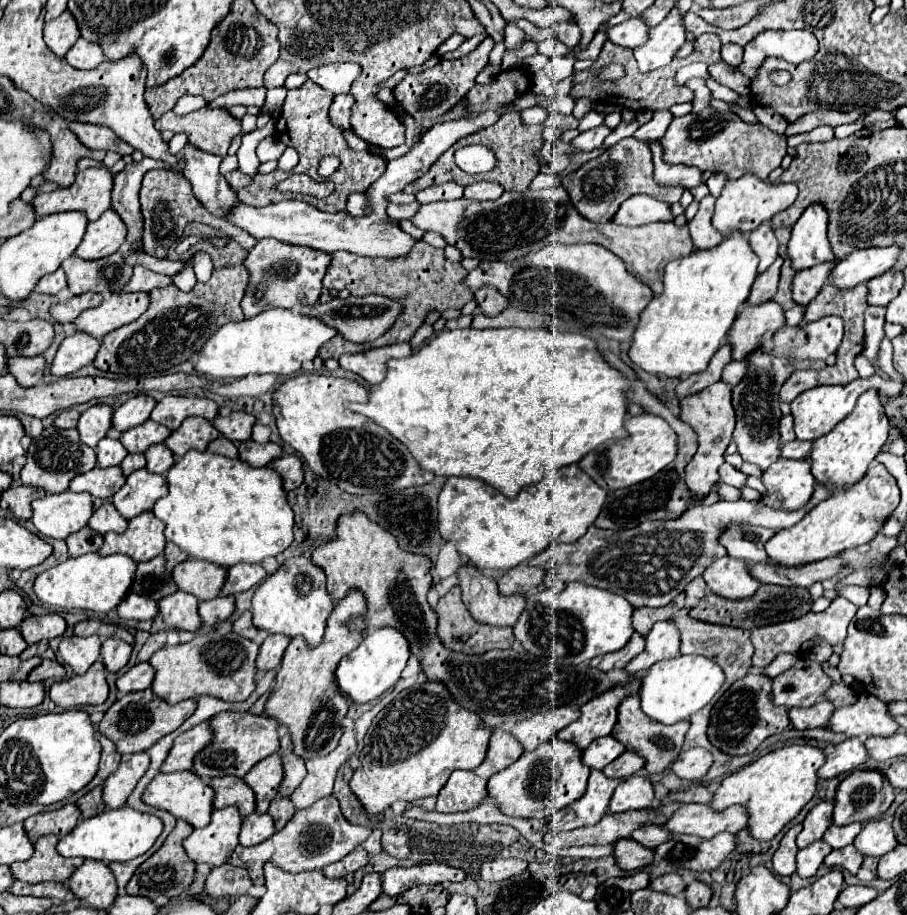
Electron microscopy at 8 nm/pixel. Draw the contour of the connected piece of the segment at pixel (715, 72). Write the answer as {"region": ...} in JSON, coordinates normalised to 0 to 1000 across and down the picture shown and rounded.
{"region":[[[793,67],[788,71],[782,71],[782,82],[784,86],[788,86],[791,91],[808,97],[810,102],[815,104],[826,104],[826,93],[828,93],[828,86],[821,84],[815,75],[810,73],[804,73],[802,69]]]}

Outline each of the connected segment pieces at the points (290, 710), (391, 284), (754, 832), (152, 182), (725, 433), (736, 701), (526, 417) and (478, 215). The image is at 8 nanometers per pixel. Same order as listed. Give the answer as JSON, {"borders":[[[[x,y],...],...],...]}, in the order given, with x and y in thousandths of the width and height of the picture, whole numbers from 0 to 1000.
{"borders":[[[[387,646],[380,655],[376,655],[361,677],[361,687],[356,694],[356,703],[347,709],[341,709],[334,696],[325,696],[319,707],[314,709],[310,729],[303,738],[303,749],[297,757],[297,764],[292,768],[292,781],[305,786],[310,792],[314,792],[321,801],[323,810],[323,823],[332,830],[343,827],[356,827],[363,825],[376,803],[378,795],[376,788],[383,781],[383,764],[372,755],[369,749],[369,727],[396,705],[400,698],[398,690],[387,690],[383,685],[383,679],[391,672],[402,670],[402,655],[396,646]]],[[[460,263],[458,272],[444,281],[444,283],[409,283],[409,281],[396,281],[383,274],[367,277],[367,287],[356,305],[358,316],[385,316],[387,322],[424,322],[433,325],[444,333],[442,344],[438,346],[438,353],[422,364],[418,370],[409,375],[387,375],[378,373],[378,368],[372,368],[369,373],[361,373],[356,381],[352,381],[354,392],[374,392],[374,388],[380,386],[396,386],[411,379],[431,377],[438,373],[451,373],[453,366],[462,360],[462,355],[469,351],[473,340],[491,340],[491,338],[508,338],[515,329],[521,327],[519,316],[510,309],[515,303],[515,296],[508,292],[508,287],[497,287],[491,283],[488,272],[475,270],[469,263]]],[[[870,814],[857,821],[850,821],[826,834],[824,838],[806,845],[795,854],[791,864],[786,867],[784,882],[786,886],[797,886],[806,880],[819,880],[826,891],[824,908],[835,919],[852,917],[899,869],[901,862],[901,840],[907,836],[910,825],[903,816],[894,814]]],[[[166,185],[158,193],[158,204],[155,204],[155,233],[160,239],[160,252],[158,252],[158,274],[173,281],[173,283],[184,283],[186,270],[191,270],[193,261],[200,261],[202,250],[211,242],[219,242],[226,246],[233,246],[235,250],[244,252],[244,257],[259,261],[268,272],[277,272],[283,263],[268,250],[255,246],[246,237],[233,235],[213,213],[208,198],[202,193],[202,189],[191,189],[186,185]]],[[[793,416],[782,421],[768,432],[751,436],[751,460],[760,462],[768,473],[768,493],[762,506],[755,510],[755,530],[762,539],[762,548],[773,548],[784,537],[791,537],[793,517],[791,513],[797,508],[797,495],[806,484],[806,473],[810,469],[810,449],[806,445],[806,421]]],[[[826,736],[810,744],[784,775],[779,805],[802,825],[824,825],[830,823],[846,805],[859,803],[865,795],[870,795],[868,775],[850,768],[850,742],[841,736]]],[[[499,360],[499,362],[486,362],[480,368],[475,368],[462,384],[458,384],[453,390],[444,392],[431,392],[427,395],[427,410],[424,414],[407,427],[407,438],[405,440],[380,440],[383,447],[402,454],[405,458],[413,460],[416,464],[422,464],[436,480],[440,480],[458,504],[466,508],[469,515],[475,515],[480,519],[488,521],[524,521],[535,526],[537,530],[546,532],[548,537],[557,539],[557,543],[566,545],[577,532],[588,530],[596,526],[605,515],[616,515],[623,508],[638,506],[652,491],[658,486],[671,482],[671,480],[687,480],[691,478],[691,471],[687,467],[689,456],[691,456],[691,445],[689,445],[689,427],[693,425],[693,416],[685,412],[682,405],[674,403],[665,390],[660,388],[656,373],[647,370],[641,364],[610,364],[605,360]]],[[[612,202],[607,207],[599,209],[559,209],[548,220],[524,220],[524,217],[504,217],[504,220],[482,220],[464,224],[462,231],[453,237],[453,244],[466,252],[482,252],[488,257],[488,261],[495,268],[502,268],[510,281],[524,281],[528,285],[566,285],[572,283],[585,274],[594,274],[596,270],[605,266],[660,266],[667,268],[674,277],[678,277],[689,290],[691,296],[702,305],[709,307],[713,314],[718,314],[720,322],[727,322],[731,318],[731,294],[738,285],[757,281],[764,277],[764,266],[755,248],[746,248],[744,244],[716,244],[707,248],[687,248],[678,244],[652,244],[645,237],[636,233],[636,228],[630,224],[625,209],[621,202]]]]}

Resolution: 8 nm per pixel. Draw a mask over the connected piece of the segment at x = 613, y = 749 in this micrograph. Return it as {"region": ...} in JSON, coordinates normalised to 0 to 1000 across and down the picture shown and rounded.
{"region":[[[674,803],[669,805],[660,805],[658,810],[654,810],[641,825],[643,834],[652,840],[665,840],[667,836],[671,836],[676,830],[680,830],[685,823],[689,821],[689,816],[678,810]]]}

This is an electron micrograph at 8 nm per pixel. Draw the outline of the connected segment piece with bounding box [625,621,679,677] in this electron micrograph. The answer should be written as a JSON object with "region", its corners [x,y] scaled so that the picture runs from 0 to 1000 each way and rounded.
{"region":[[[727,679],[720,683],[716,694],[711,696],[711,711],[696,720],[689,729],[691,738],[702,738],[713,733],[722,722],[733,722],[749,716],[749,690],[742,679]]]}

